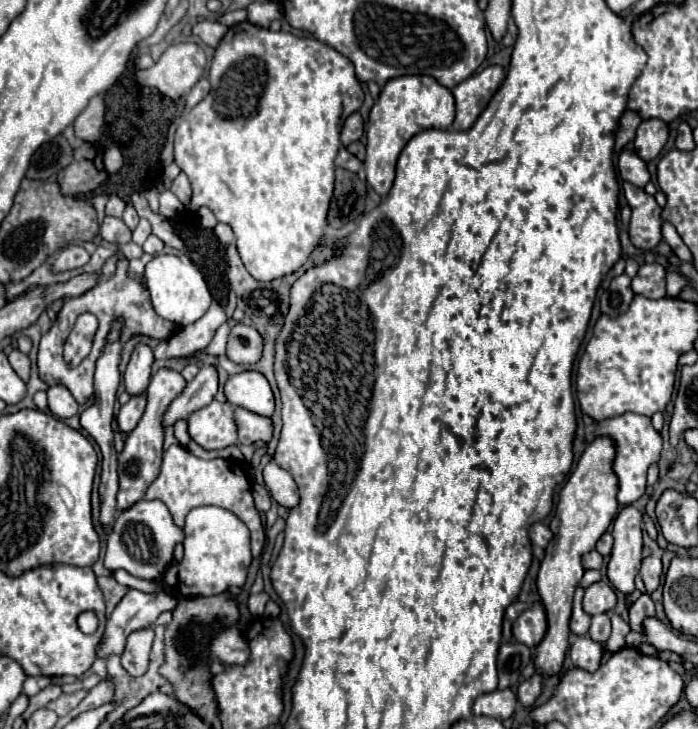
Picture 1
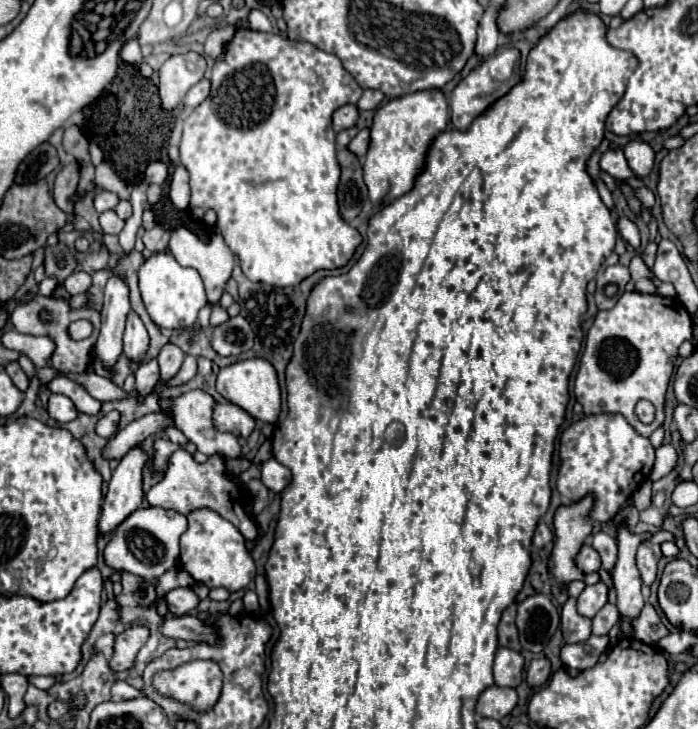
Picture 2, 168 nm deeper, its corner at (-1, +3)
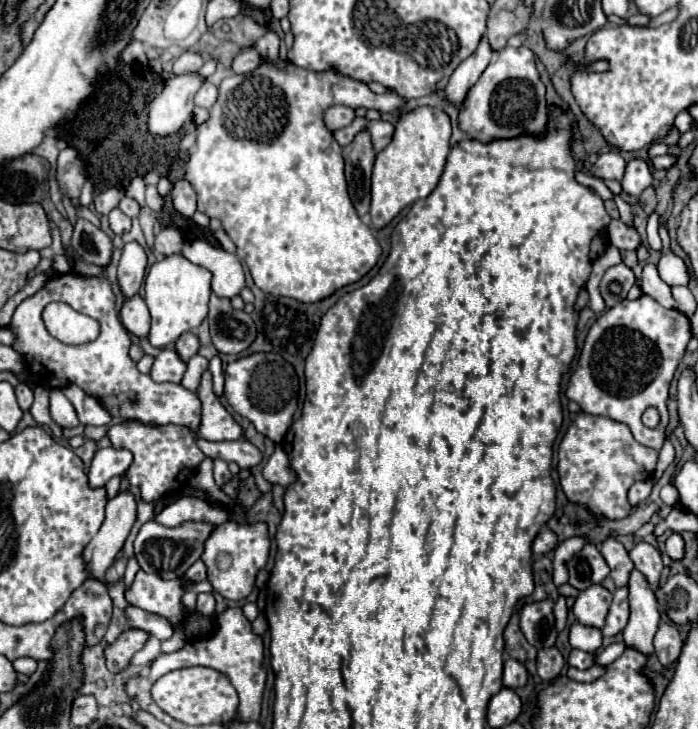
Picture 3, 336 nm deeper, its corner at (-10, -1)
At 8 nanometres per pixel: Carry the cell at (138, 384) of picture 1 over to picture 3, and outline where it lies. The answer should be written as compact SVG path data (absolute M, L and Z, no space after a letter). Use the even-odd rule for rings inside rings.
M135 294L135 296L131 296L131 298L125 298L119 312L121 312L121 322L123 322L123 326L125 326L133 336L145 338L145 336L149 334L151 318L149 318L149 310L147 310L145 300L143 300L139 294Z

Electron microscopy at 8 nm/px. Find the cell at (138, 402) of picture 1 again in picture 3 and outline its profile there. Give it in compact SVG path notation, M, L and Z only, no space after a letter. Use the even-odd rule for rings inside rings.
M163 348L155 358L155 364L151 368L151 378L155 382L181 382L185 370L187 362L181 360L181 356L175 350Z

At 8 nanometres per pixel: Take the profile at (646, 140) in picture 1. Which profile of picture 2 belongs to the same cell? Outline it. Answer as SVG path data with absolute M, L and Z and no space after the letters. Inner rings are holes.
M630 140L624 148L626 160L630 164L630 168L634 170L634 174L638 178L644 178L646 174L650 174L652 166L654 166L654 150L648 142L644 140Z

